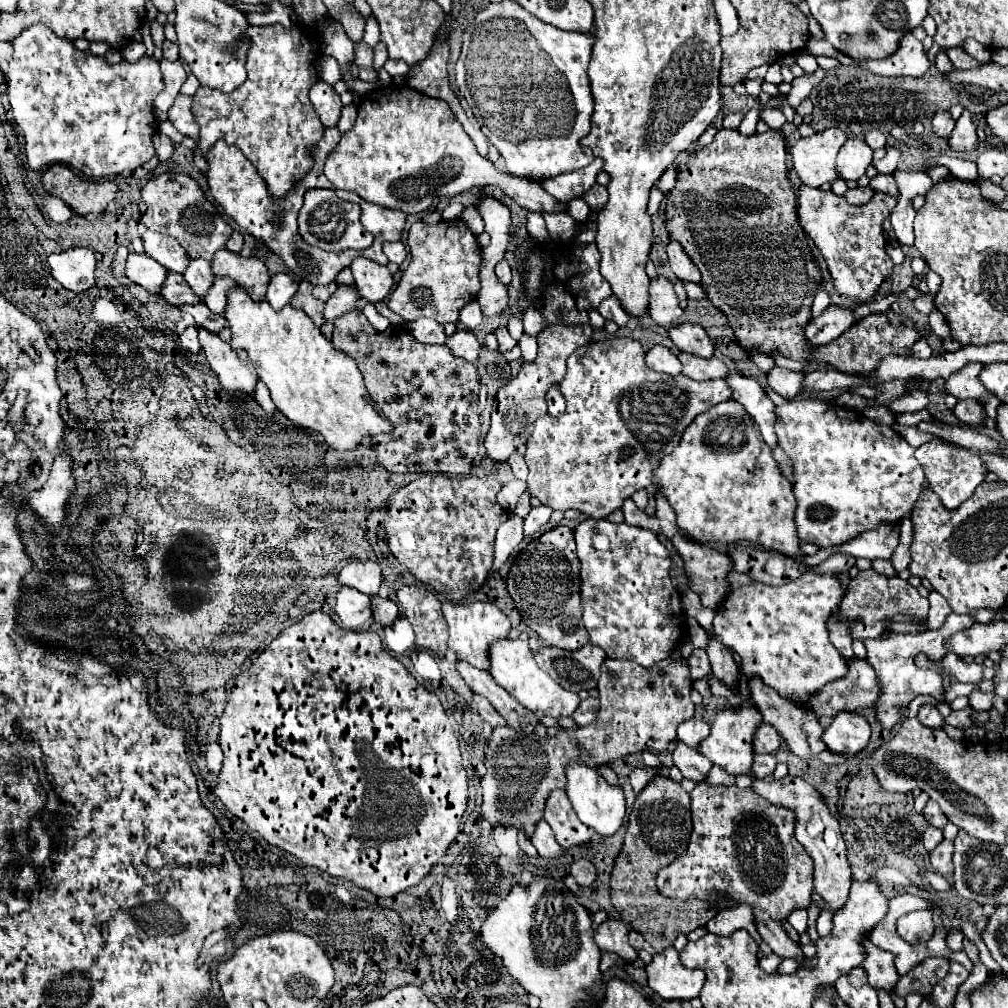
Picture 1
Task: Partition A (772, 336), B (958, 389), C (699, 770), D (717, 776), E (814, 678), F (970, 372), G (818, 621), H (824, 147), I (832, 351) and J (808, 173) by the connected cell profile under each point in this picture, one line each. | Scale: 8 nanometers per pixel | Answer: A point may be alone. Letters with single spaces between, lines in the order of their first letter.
A I
B F
C
D
E G
H J

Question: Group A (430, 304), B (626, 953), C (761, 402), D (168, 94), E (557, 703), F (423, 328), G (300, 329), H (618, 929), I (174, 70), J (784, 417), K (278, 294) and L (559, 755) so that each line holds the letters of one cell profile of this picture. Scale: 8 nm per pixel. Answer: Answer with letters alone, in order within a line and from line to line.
A
B H
C
D I
E
F
G
J
K
L

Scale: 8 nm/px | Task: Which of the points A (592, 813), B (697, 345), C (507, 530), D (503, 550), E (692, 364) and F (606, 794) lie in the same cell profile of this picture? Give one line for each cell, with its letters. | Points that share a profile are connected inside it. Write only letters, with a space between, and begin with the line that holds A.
A F
B
C D
E

